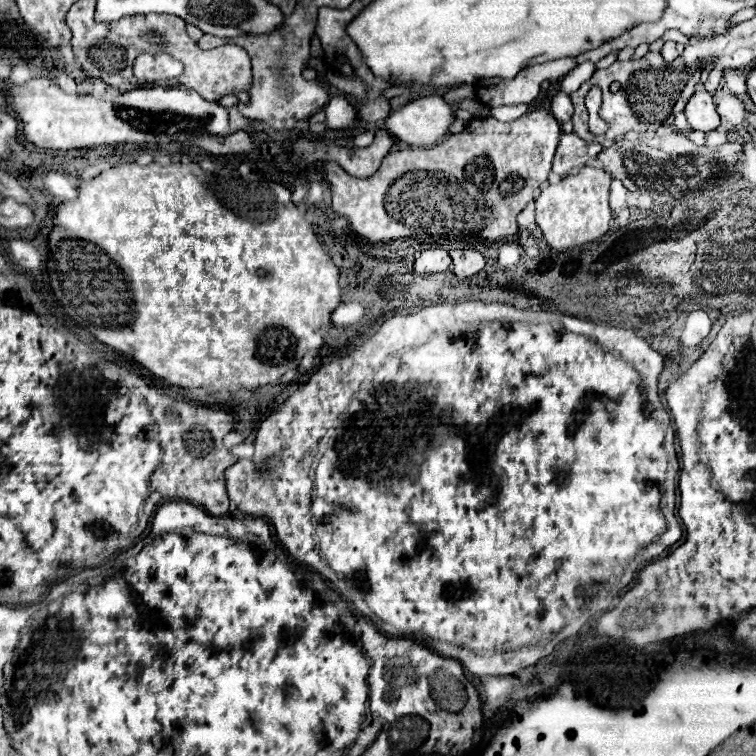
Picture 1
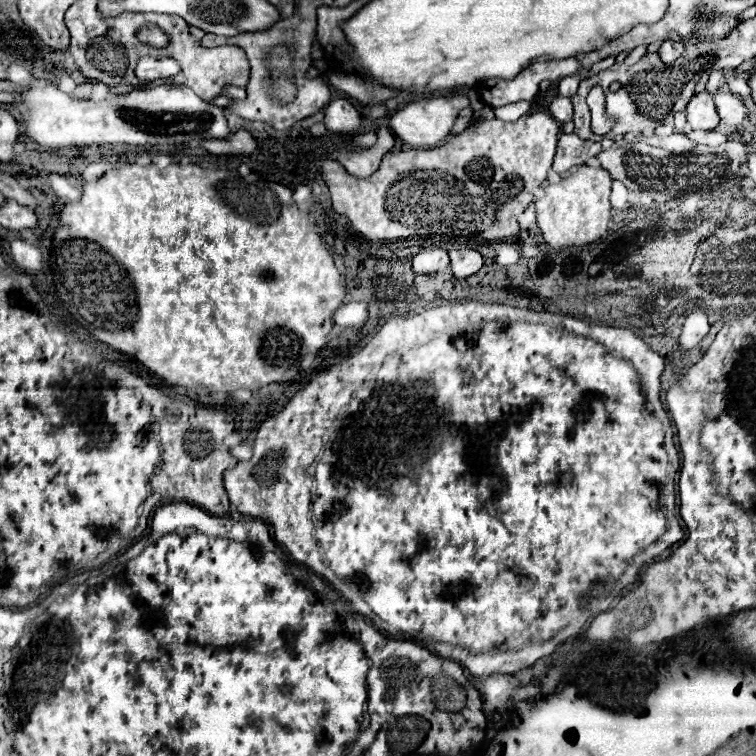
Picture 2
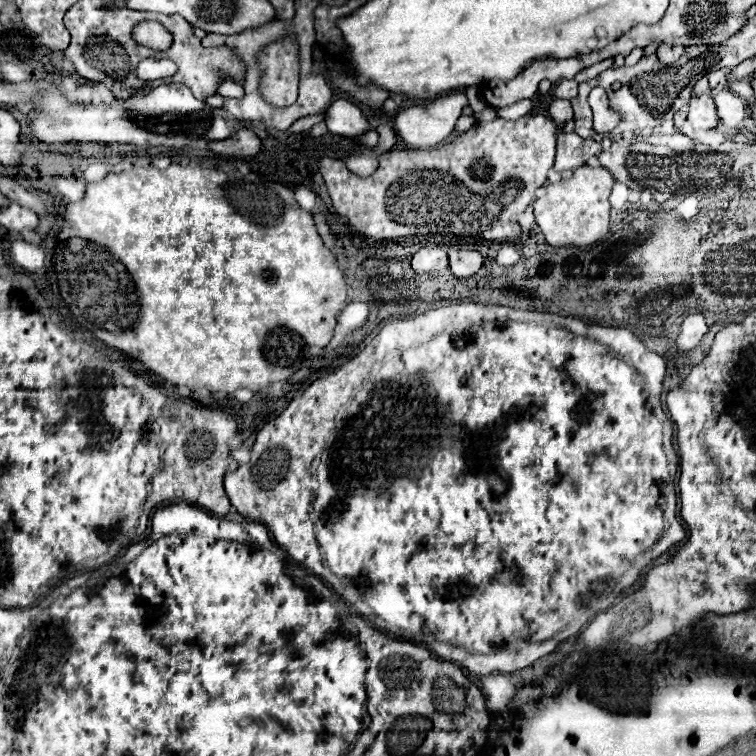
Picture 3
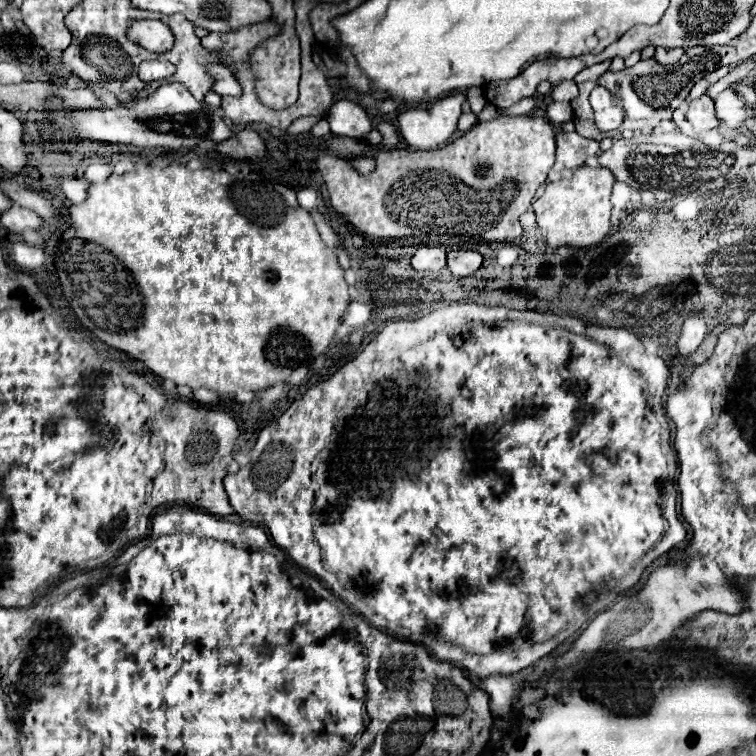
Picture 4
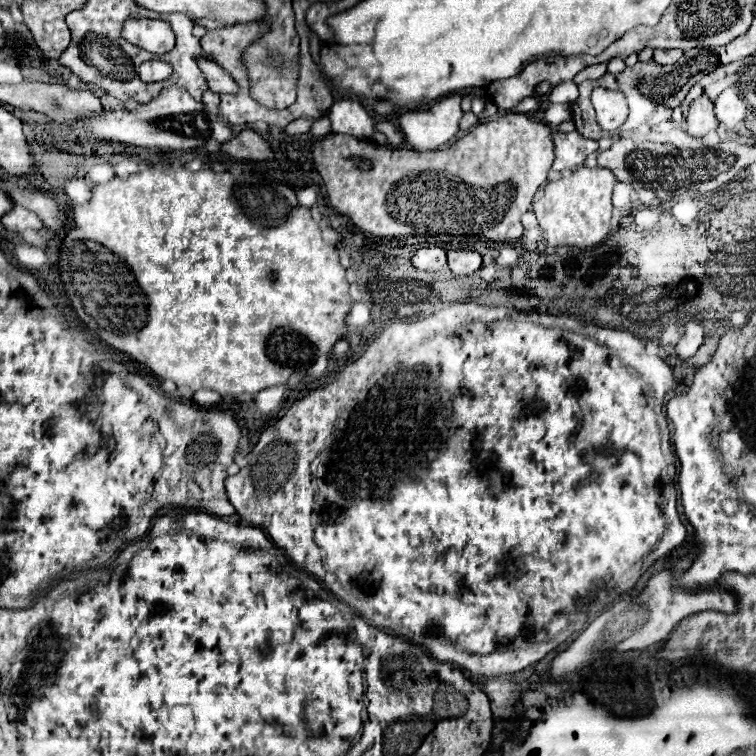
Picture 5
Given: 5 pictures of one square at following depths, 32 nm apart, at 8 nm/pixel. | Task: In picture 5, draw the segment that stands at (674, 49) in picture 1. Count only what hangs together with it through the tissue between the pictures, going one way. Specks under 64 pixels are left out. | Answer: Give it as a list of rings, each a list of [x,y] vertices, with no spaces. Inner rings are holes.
[[[654,50],[654,62],[656,64],[676,64],[682,58],[682,50]]]

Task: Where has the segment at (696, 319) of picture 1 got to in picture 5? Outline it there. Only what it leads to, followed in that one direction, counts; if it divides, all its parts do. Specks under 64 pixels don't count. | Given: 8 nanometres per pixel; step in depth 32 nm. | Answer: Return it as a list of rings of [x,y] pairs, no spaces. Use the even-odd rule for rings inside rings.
[[[690,320],[690,322],[686,324],[686,334],[684,334],[684,338],[682,338],[682,340],[678,342],[678,346],[676,346],[676,356],[678,356],[680,360],[692,358],[692,356],[698,352],[702,340],[704,340],[702,322]]]

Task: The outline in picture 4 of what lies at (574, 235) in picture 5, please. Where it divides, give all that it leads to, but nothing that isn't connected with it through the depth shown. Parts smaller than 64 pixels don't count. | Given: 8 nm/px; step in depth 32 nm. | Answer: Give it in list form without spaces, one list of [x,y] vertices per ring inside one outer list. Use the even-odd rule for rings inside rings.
[[[578,168],[570,178],[546,184],[546,192],[532,208],[550,246],[592,246],[606,238],[610,230],[610,194],[614,176],[606,168]]]

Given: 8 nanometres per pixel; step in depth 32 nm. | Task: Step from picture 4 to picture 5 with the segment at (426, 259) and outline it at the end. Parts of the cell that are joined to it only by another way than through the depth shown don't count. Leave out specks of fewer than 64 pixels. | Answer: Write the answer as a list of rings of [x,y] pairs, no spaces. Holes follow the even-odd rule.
[[[420,248],[412,258],[412,264],[418,270],[444,270],[446,268],[446,250],[442,248]]]

